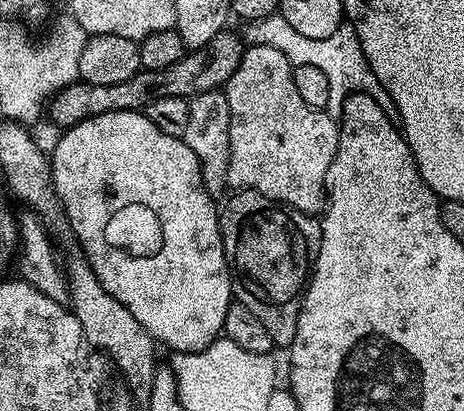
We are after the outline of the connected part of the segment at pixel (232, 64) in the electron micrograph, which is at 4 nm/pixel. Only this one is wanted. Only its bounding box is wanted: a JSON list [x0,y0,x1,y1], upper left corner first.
[46,29,246,129]

